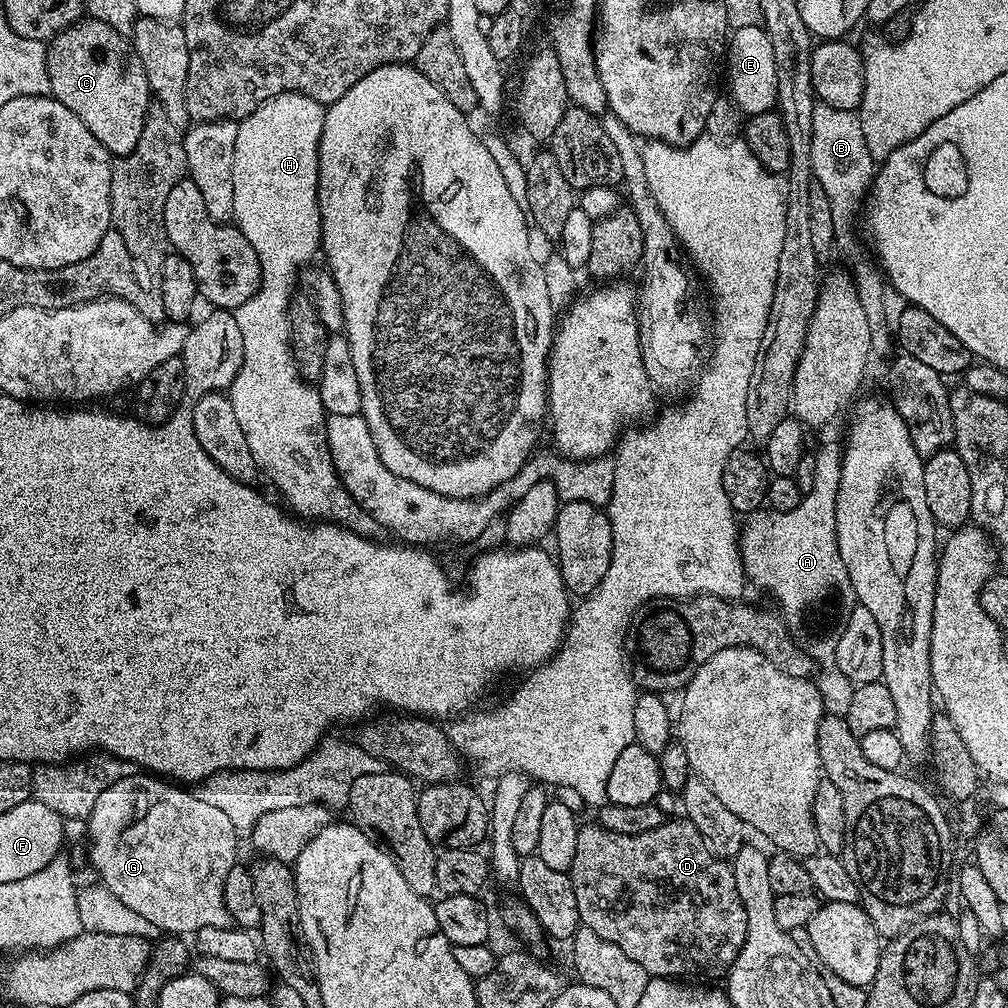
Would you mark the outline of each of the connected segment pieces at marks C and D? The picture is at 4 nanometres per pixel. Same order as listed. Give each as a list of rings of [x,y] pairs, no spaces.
[[[81,18],[47,41],[46,47],[51,95],[70,110],[74,110],[74,114],[78,114],[78,118],[86,122],[90,134],[94,134],[94,138],[98,138],[98,142],[102,142],[102,146],[113,157],[130,154],[142,135],[144,118],[150,105],[146,70],[142,70],[142,58],[138,58],[131,39],[125,33],[106,26],[106,22]]]
[[[679,818],[680,820],[665,819],[663,824],[657,826],[654,830],[646,830],[642,834],[618,834],[611,832],[608,828],[604,828],[598,822],[592,824],[584,824],[578,834],[578,846],[574,854],[574,862],[570,869],[572,885],[574,886],[574,898],[578,898],[578,914],[580,915],[581,925],[590,930],[594,930],[594,934],[598,934],[598,938],[606,938],[606,942],[614,942],[614,946],[618,946],[618,950],[622,950],[622,954],[626,954],[626,958],[634,958],[634,962],[638,962],[638,966],[642,966],[642,970],[648,972],[652,978],[696,978],[692,976],[716,976],[727,973],[732,967],[732,963],[738,958],[738,954],[742,950],[742,946],[746,942],[746,910],[742,906],[742,898],[738,894],[738,886],[734,886],[734,874],[732,873],[732,865],[727,859],[715,856],[704,844],[702,834],[698,834],[698,830],[694,826],[694,822],[690,822],[687,818]]]

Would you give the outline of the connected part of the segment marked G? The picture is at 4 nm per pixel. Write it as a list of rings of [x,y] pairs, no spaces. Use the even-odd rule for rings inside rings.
[[[133,774],[114,782],[114,786],[110,786],[102,792],[98,802],[94,804],[94,810],[86,817],[88,840],[92,843],[92,868],[100,875],[99,883],[107,888],[109,894],[114,898],[118,898],[118,902],[122,902],[122,906],[134,910],[134,914],[142,914],[142,918],[146,918],[146,922],[150,922],[153,929],[160,931],[161,928],[161,933],[164,934],[195,934],[206,926],[233,927],[230,910],[226,910],[226,902],[222,898],[222,888],[226,886],[226,874],[238,863],[238,856],[236,856],[238,833],[236,828],[230,826],[230,818],[226,818],[226,813],[216,809],[215,806],[210,806],[210,802],[202,802],[202,798],[198,798],[195,791],[189,790],[187,792],[184,789],[187,787],[176,782],[169,782],[156,774],[144,775],[148,776]]]

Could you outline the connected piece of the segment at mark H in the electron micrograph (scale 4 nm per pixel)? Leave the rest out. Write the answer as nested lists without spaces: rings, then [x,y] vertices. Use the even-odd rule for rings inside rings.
[[[283,92],[281,96],[275,96],[272,100],[267,100],[262,106],[258,106],[258,110],[254,110],[246,119],[238,123],[238,142],[234,142],[234,224],[235,227],[239,228],[240,233],[244,235],[246,242],[250,242],[250,246],[254,246],[254,250],[258,254],[258,262],[260,263],[260,288],[246,302],[242,302],[242,306],[234,309],[239,333],[242,334],[244,361],[242,362],[241,369],[238,370],[237,377],[234,378],[231,387],[228,388],[226,395],[232,401],[234,415],[238,418],[238,422],[242,425],[242,430],[246,434],[246,446],[250,446],[250,454],[254,454],[254,462],[257,469],[263,475],[265,472],[272,479],[273,486],[288,499],[289,505],[287,504],[287,507],[297,517],[303,518],[308,522],[336,524],[340,528],[345,528],[354,534],[366,537],[367,540],[379,541],[385,535],[384,527],[374,518],[370,518],[370,514],[366,514],[366,510],[362,510],[358,506],[358,502],[346,490],[343,480],[340,479],[340,473],[336,471],[336,467],[332,461],[332,455],[328,449],[326,426],[324,425],[326,413],[324,411],[324,403],[320,397],[319,387],[313,386],[301,376],[297,364],[293,360],[293,341],[290,339],[290,305],[288,306],[288,299],[291,298],[292,287],[296,284],[296,267],[299,264],[306,263],[315,252],[317,255],[318,249],[322,244],[320,238],[320,207],[316,199],[318,198],[318,178],[320,177],[320,171],[318,170],[318,150],[320,149],[320,135],[322,134],[322,126],[324,125],[325,111],[325,105],[314,102],[314,98],[306,98],[297,92]]]

